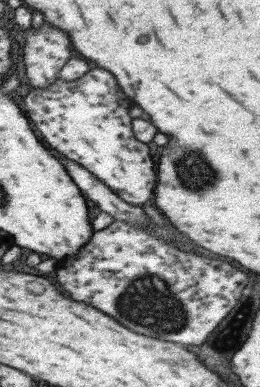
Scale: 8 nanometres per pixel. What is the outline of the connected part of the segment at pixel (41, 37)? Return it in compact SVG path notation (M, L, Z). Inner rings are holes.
M44 22L37 29L24 31L25 74L31 86L46 88L60 77L60 71L72 56L72 44L66 32Z

